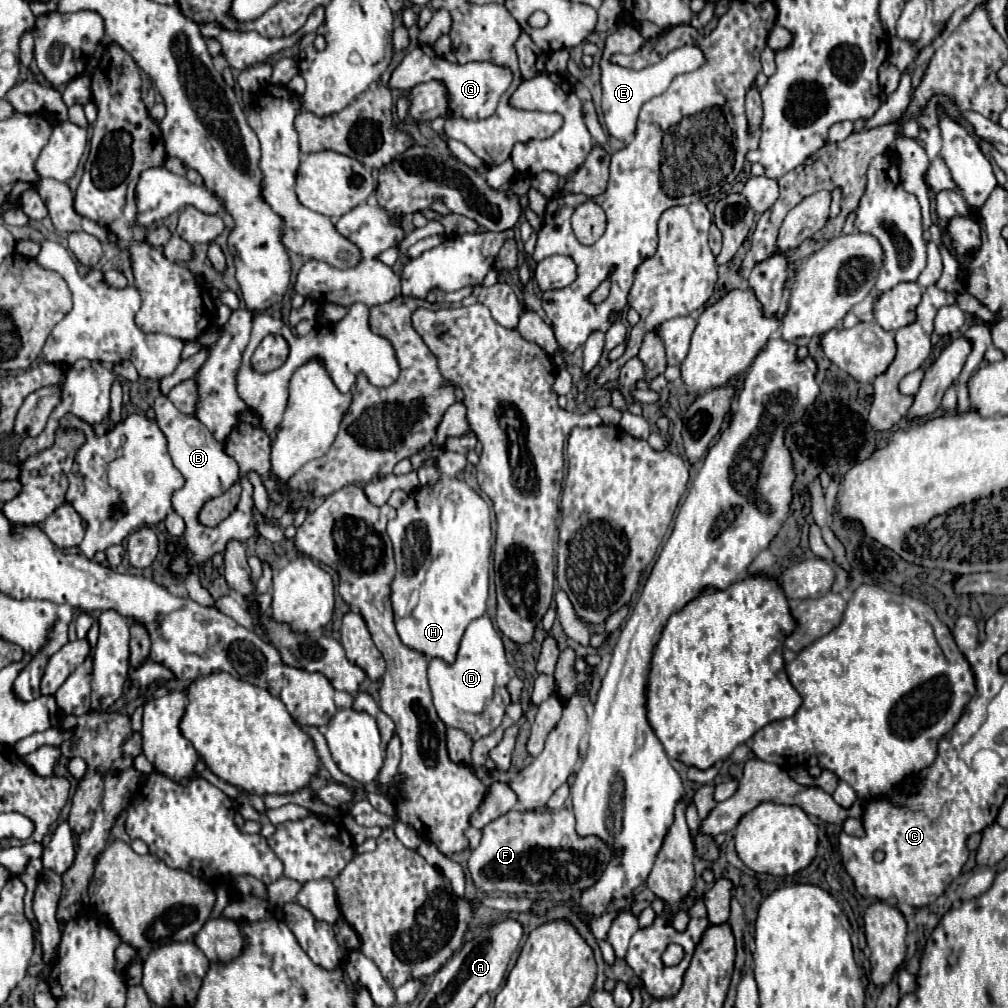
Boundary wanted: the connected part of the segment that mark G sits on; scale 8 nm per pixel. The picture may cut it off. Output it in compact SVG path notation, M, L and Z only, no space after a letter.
M418 45L392 71L388 85L391 88L408 91L418 83L426 83L432 79L444 83L444 87L446 87L448 111L444 113L444 117L486 119L496 111L498 99L502 97L502 93L508 89L508 85L512 81L512 73L508 73L508 69L500 69L498 65L488 65L488 61L486 63L468 63L468 65L450 63L450 61L438 57L430 45Z

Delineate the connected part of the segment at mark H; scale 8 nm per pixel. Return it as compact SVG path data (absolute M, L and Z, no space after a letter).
M460 479L424 485L406 497L398 517L388 523L388 535L398 567L392 583L398 635L404 645L452 663L464 629L486 611L492 551L488 503Z

